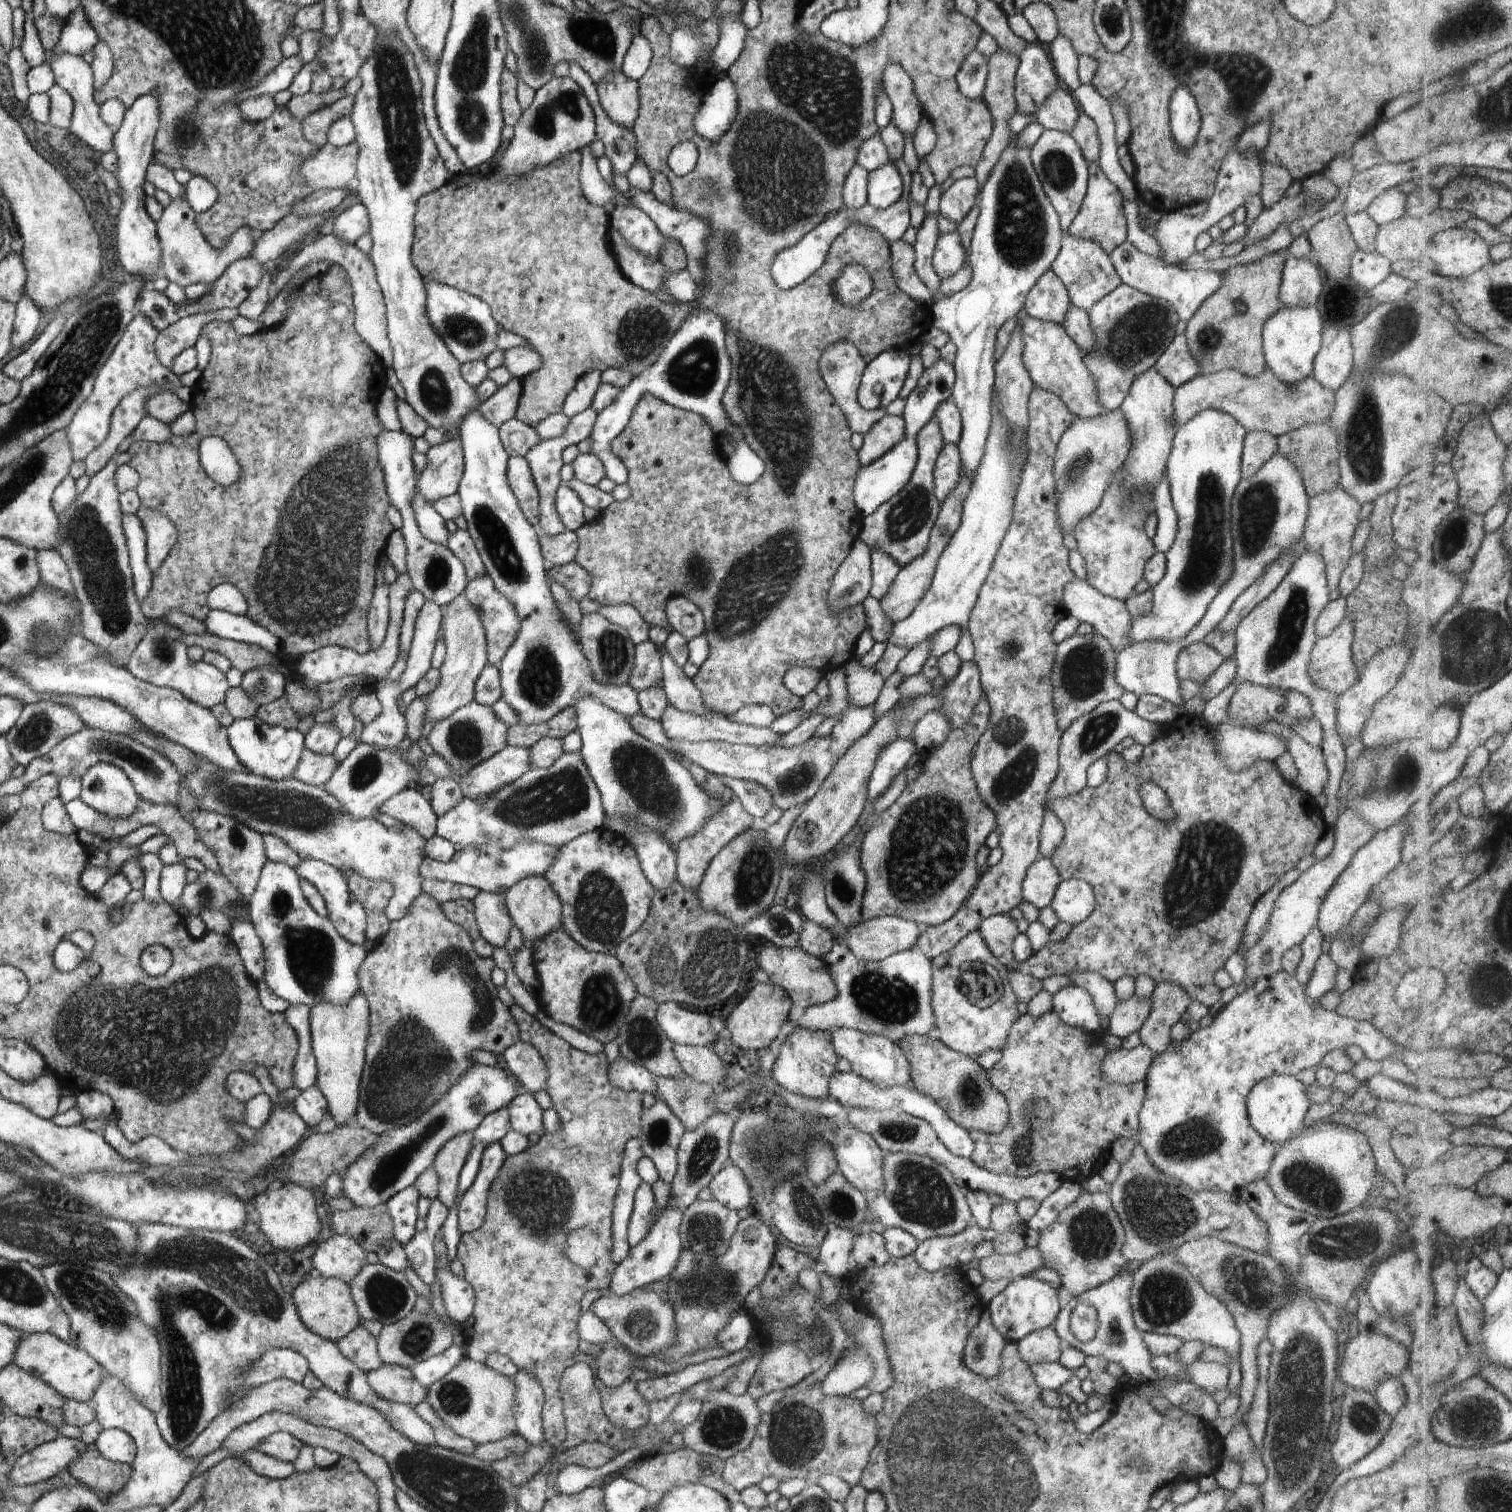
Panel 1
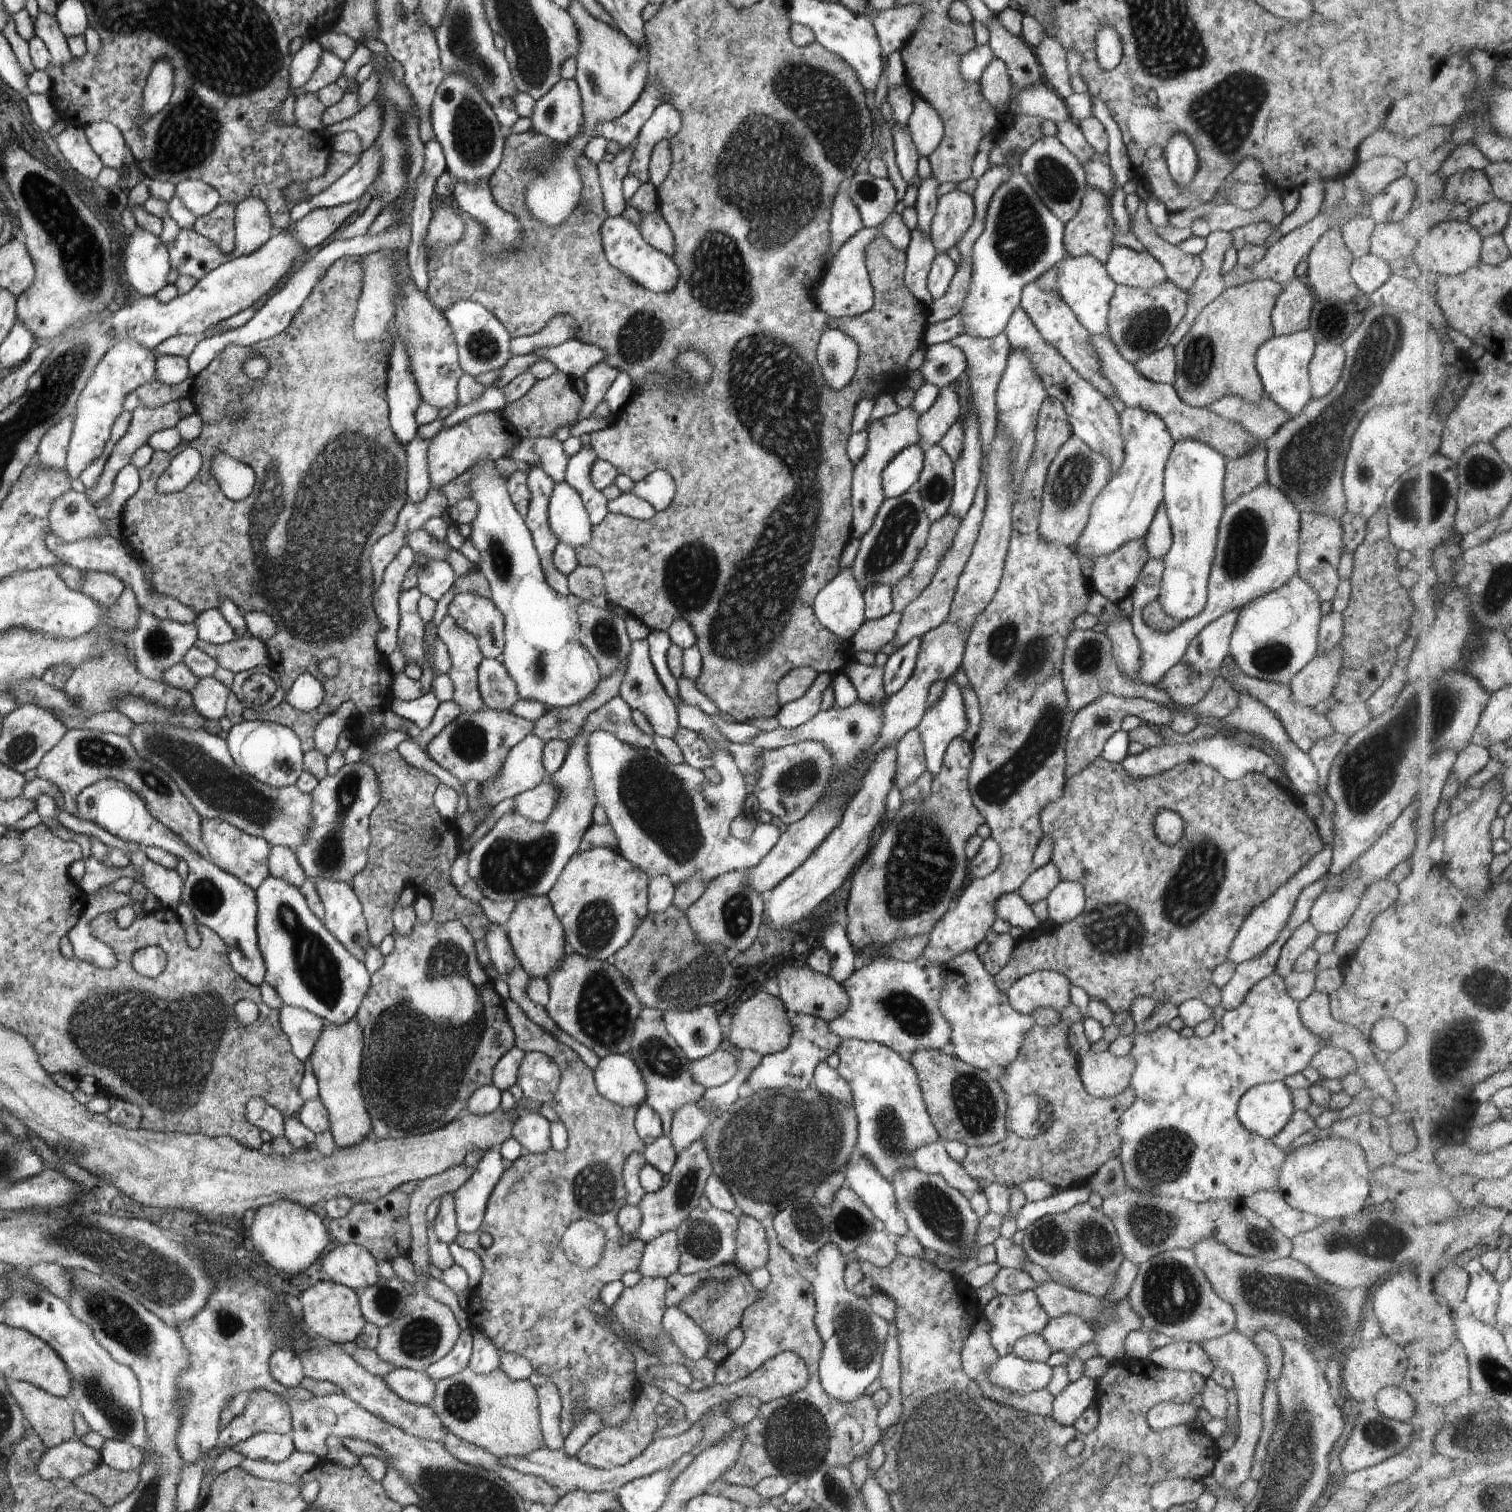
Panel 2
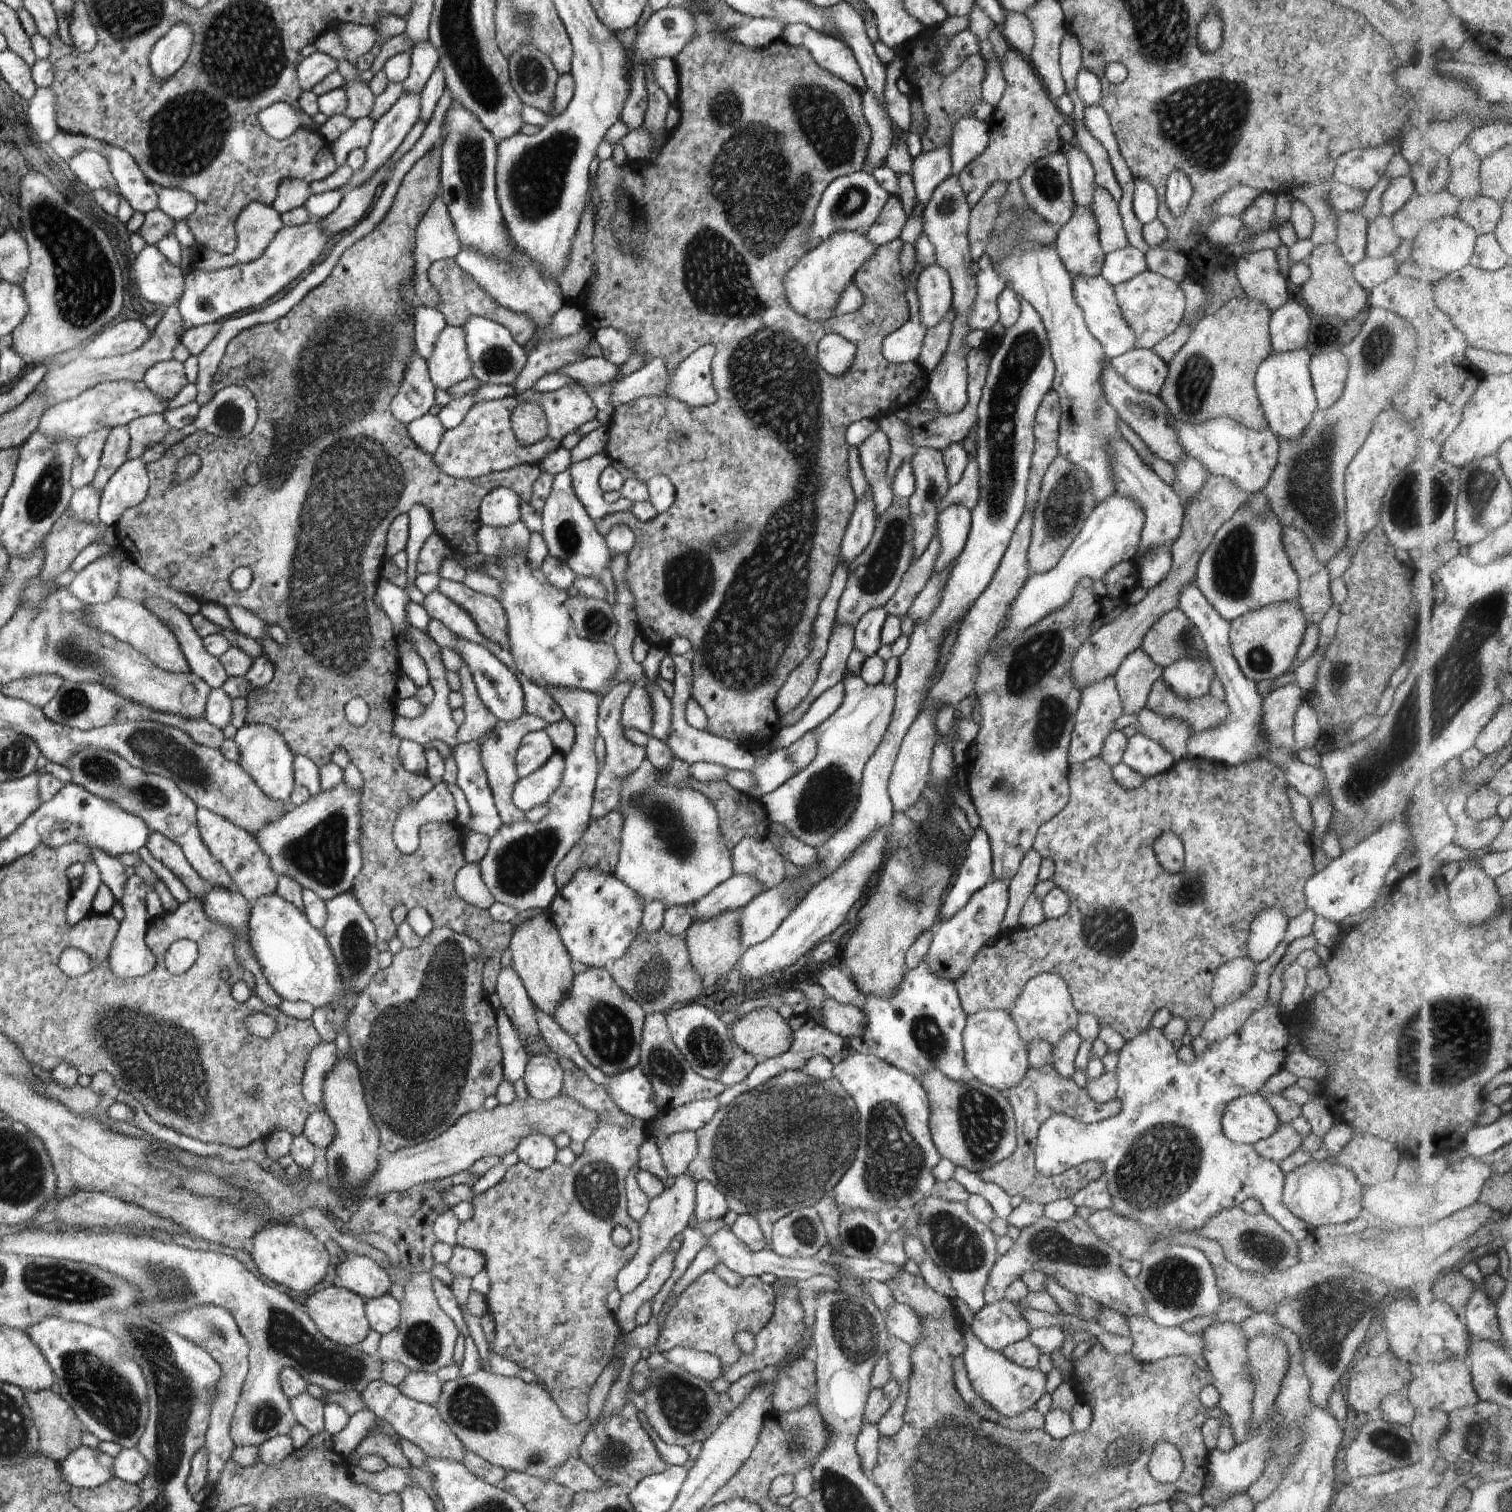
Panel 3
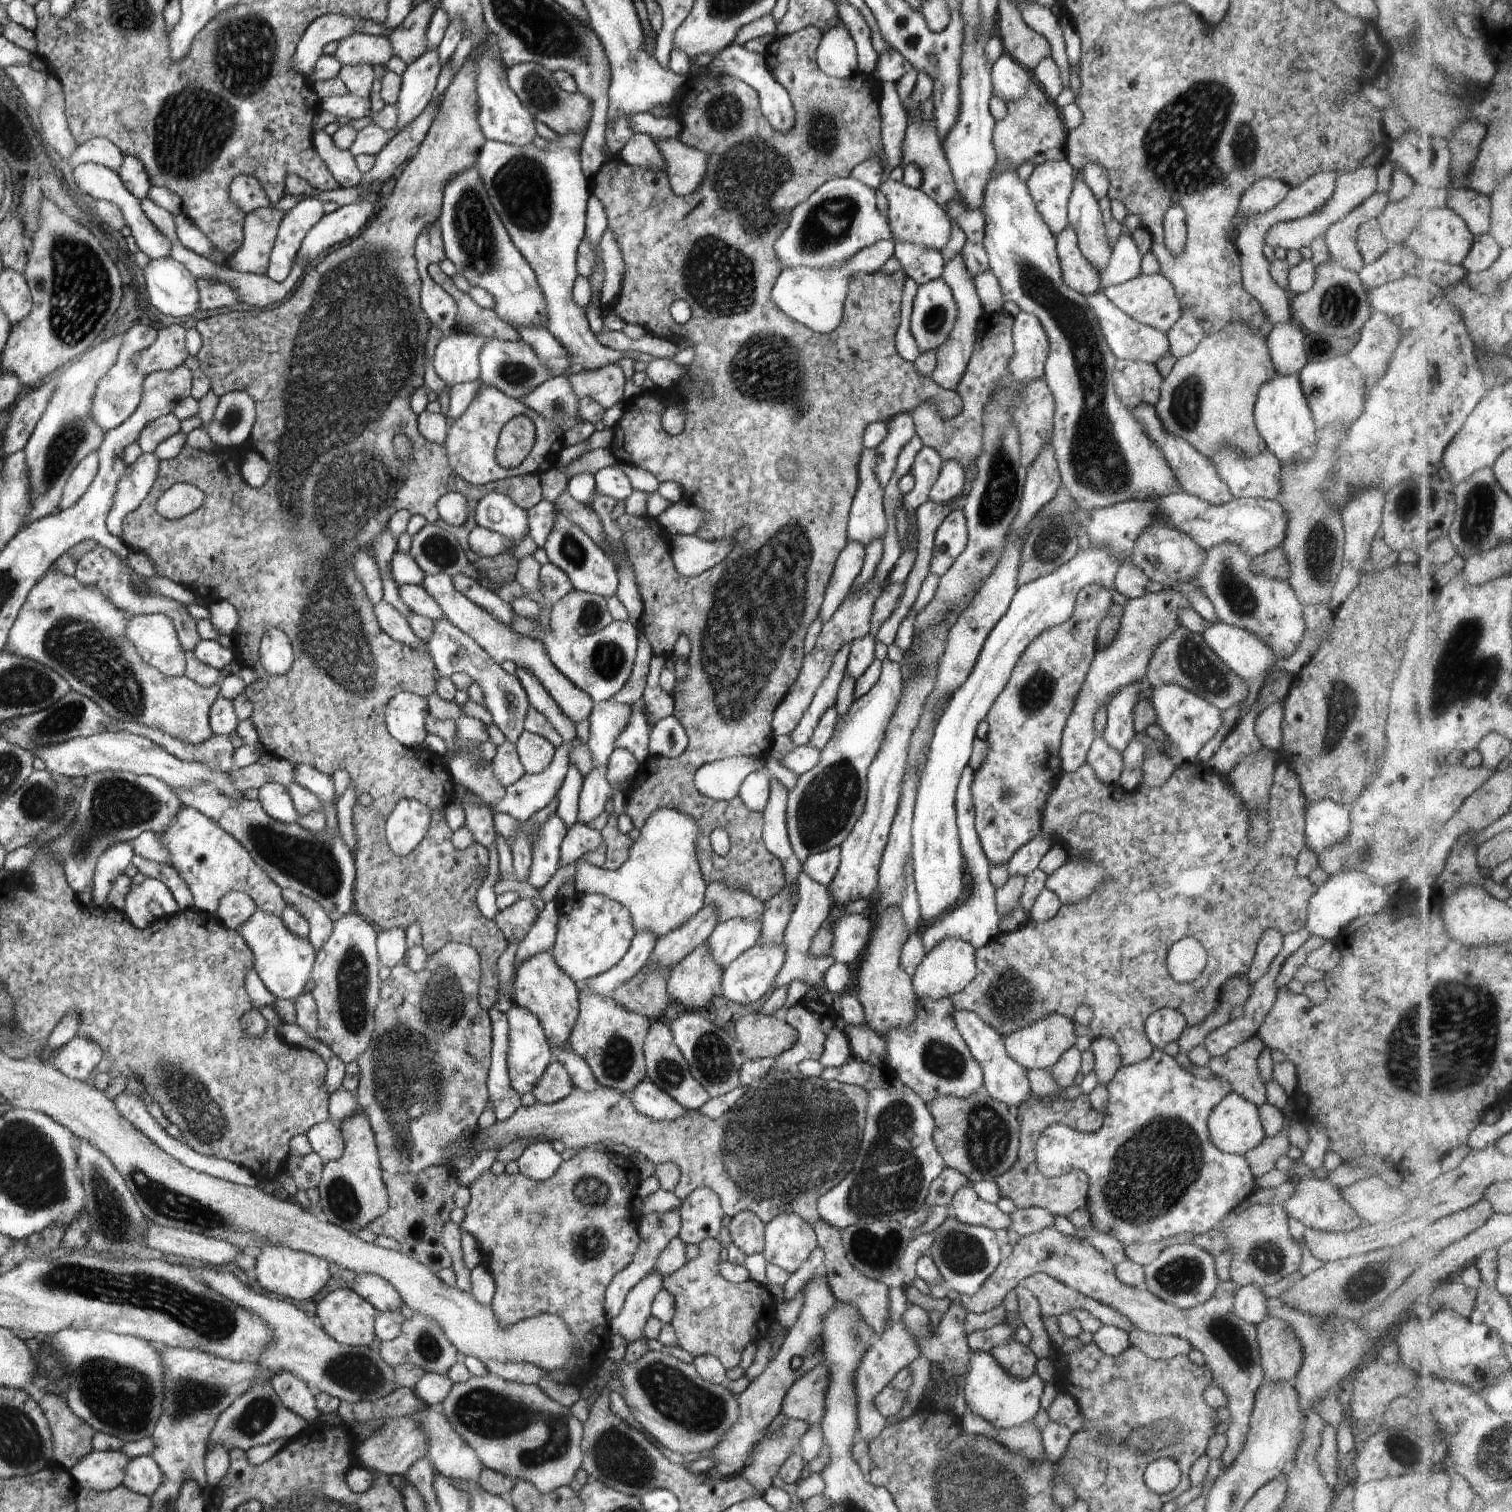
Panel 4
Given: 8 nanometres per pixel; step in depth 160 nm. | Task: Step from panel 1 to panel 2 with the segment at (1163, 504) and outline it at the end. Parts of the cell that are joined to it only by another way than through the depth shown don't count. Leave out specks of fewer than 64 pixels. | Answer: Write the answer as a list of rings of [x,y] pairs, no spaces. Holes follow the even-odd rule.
[[[1161,504],[1143,541],[1149,559],[1164,560],[1170,550],[1173,536],[1166,508]]]

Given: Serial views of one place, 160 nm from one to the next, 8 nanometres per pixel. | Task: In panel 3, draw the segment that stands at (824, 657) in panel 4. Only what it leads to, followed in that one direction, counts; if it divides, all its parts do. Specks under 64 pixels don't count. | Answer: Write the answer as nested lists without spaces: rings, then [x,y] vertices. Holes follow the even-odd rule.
[[[906,500],[894,502],[884,514],[868,546],[849,564],[847,583],[841,594],[835,622],[840,626],[855,628],[868,611],[883,607],[894,596],[902,575],[911,564],[913,526]]]

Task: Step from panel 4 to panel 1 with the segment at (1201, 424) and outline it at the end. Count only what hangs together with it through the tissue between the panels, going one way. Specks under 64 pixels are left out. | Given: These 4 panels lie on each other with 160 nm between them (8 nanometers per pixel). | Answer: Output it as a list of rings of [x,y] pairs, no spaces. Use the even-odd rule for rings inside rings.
[[[1286,251],[1267,254],[1257,261],[1238,265],[1222,272],[1225,281],[1222,286],[1207,298],[1194,316],[1188,320],[1185,337],[1191,357],[1198,365],[1196,377],[1211,375],[1226,369],[1238,371],[1240,374],[1257,377],[1264,372],[1262,333],[1266,320],[1281,308],[1278,293],[1281,285],[1281,274],[1288,254]]]

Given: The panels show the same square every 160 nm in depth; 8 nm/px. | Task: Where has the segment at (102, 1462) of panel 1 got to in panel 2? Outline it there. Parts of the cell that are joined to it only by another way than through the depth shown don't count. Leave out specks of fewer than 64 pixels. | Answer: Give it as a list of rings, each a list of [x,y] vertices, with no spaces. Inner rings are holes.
[[[100,1462],[93,1471],[74,1479],[73,1483],[79,1491],[97,1498],[111,1509],[134,1492],[139,1483],[139,1471],[120,1472]]]

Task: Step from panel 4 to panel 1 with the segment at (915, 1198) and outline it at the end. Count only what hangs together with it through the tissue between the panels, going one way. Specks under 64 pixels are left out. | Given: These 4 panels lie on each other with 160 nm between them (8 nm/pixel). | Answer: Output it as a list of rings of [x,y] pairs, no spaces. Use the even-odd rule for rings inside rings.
[[[834,1029],[831,1034],[834,1050],[840,1058],[848,1060],[852,1072],[866,1080],[873,1081],[883,1089],[902,1085],[912,1089],[915,1084],[906,1055],[898,1043],[892,1042],[882,1035],[869,1035],[854,1029]]]

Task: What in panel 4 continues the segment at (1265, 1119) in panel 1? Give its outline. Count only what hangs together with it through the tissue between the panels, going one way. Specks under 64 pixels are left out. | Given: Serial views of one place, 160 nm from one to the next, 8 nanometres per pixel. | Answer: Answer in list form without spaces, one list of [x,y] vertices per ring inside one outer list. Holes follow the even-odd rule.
[[[1234,1092],[1212,1110],[1207,1126],[1214,1146],[1226,1153],[1244,1155],[1266,1138],[1258,1107]]]

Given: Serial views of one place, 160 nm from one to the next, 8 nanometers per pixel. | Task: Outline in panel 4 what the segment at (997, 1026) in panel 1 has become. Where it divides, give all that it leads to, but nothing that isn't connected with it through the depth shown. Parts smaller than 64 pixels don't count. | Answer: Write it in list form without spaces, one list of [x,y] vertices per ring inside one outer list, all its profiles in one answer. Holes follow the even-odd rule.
[[[956,1011],[954,1017],[957,1030],[966,1042],[970,1053],[974,1056],[975,1062],[978,1062],[978,1066],[982,1070],[983,1086],[986,1088],[988,1095],[993,1100],[998,1100],[998,1102],[1006,1104],[1013,1110],[1021,1106],[1032,1092],[1027,1076],[1028,1071],[1018,1062],[1015,1062],[1014,1058],[1010,1058],[1006,1054],[1002,1034],[998,1030],[994,1030],[992,1026],[988,1026],[980,1018],[980,1014],[976,1014],[976,1012]]]

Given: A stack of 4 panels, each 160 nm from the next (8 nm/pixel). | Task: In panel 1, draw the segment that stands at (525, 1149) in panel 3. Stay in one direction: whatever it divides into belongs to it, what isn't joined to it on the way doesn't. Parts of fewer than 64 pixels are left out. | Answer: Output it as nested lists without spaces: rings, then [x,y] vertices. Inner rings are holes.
[[[530,1093],[516,1095],[507,1106],[511,1120],[511,1130],[523,1134],[530,1141],[539,1140],[546,1134],[543,1123],[543,1110]]]

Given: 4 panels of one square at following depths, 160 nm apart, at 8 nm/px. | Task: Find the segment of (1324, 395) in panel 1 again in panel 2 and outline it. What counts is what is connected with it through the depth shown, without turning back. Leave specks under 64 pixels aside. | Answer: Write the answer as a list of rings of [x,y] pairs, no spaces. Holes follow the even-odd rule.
[[[1264,392],[1260,403],[1230,395],[1220,397],[1206,408],[1242,425],[1243,429],[1262,442],[1276,433],[1288,419],[1292,419]]]

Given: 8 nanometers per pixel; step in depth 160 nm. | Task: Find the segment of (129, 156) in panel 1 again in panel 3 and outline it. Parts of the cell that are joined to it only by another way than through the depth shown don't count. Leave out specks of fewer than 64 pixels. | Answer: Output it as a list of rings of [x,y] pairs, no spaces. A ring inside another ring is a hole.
[[[187,22],[173,26],[152,49],[149,67],[158,82],[166,82],[179,68],[184,66],[192,46],[192,30]],[[146,245],[135,257],[134,278],[141,295],[158,308],[178,307],[185,289],[185,274],[155,245]]]

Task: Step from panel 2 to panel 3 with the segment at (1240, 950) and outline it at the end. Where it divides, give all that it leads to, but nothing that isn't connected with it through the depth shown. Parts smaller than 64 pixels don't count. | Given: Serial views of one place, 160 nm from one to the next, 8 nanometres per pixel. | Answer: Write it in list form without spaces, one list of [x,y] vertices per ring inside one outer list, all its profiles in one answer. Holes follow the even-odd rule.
[[[1272,907],[1260,913],[1251,922],[1247,940],[1249,958],[1256,964],[1266,960],[1281,943],[1289,922],[1290,918],[1281,909]]]

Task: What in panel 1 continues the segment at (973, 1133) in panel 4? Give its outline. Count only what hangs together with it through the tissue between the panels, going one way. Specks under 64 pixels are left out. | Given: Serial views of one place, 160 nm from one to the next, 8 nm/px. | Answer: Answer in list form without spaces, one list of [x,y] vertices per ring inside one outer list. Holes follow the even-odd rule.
[[[910,1035],[903,1038],[898,1046],[902,1048],[910,1065],[911,1077],[915,1088],[921,1093],[928,1095],[932,1100],[942,1107],[954,1122],[957,1122],[969,1133],[973,1130],[982,1131],[991,1135],[998,1134],[1004,1130],[1009,1119],[1009,1108],[1002,1093],[989,1083],[987,1072],[975,1060],[969,1056],[960,1054],[946,1046],[942,1041],[932,1039],[924,1035]]]

